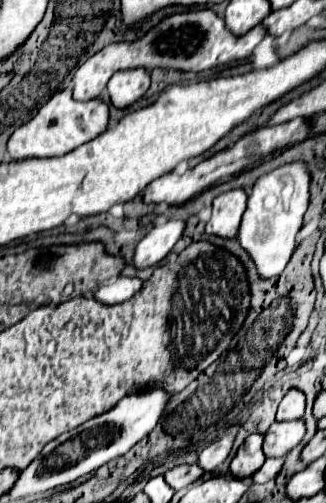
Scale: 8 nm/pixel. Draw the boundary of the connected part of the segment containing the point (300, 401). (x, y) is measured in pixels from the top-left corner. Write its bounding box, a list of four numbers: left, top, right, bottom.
[276,388,306,420]

